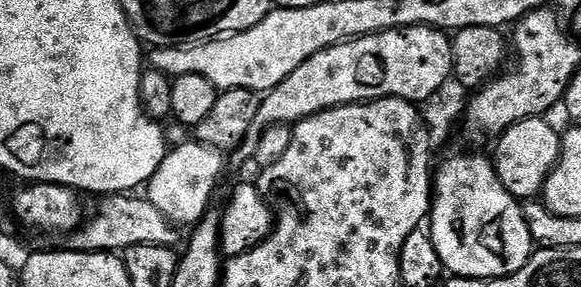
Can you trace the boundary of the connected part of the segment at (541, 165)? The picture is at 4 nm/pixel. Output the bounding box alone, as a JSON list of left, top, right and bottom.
[493,117,561,199]

